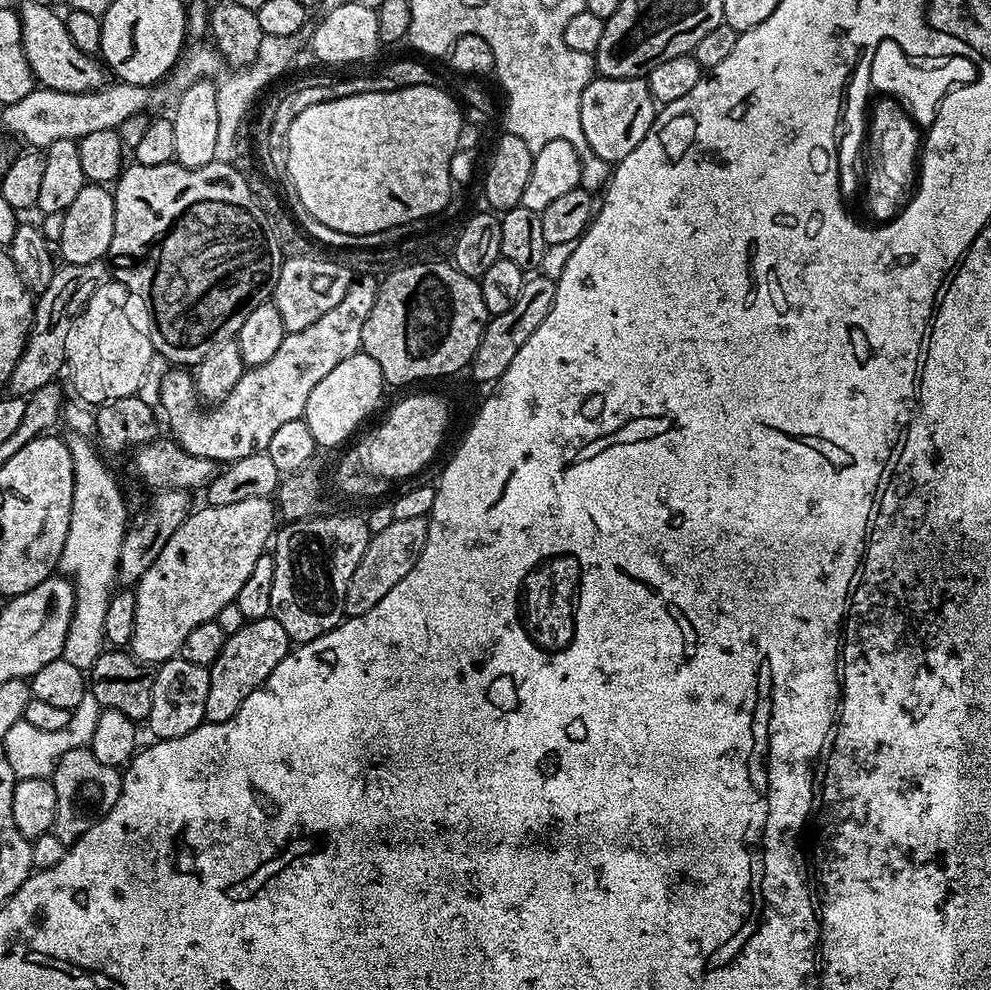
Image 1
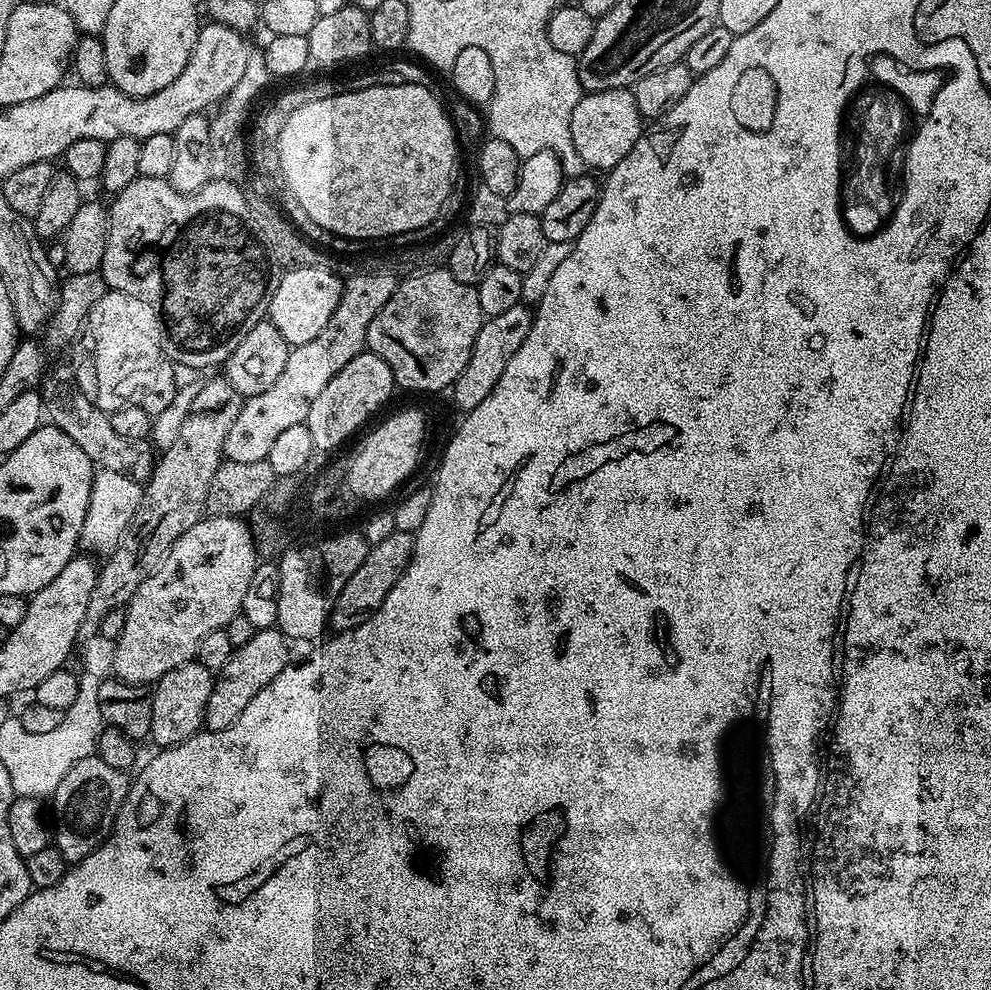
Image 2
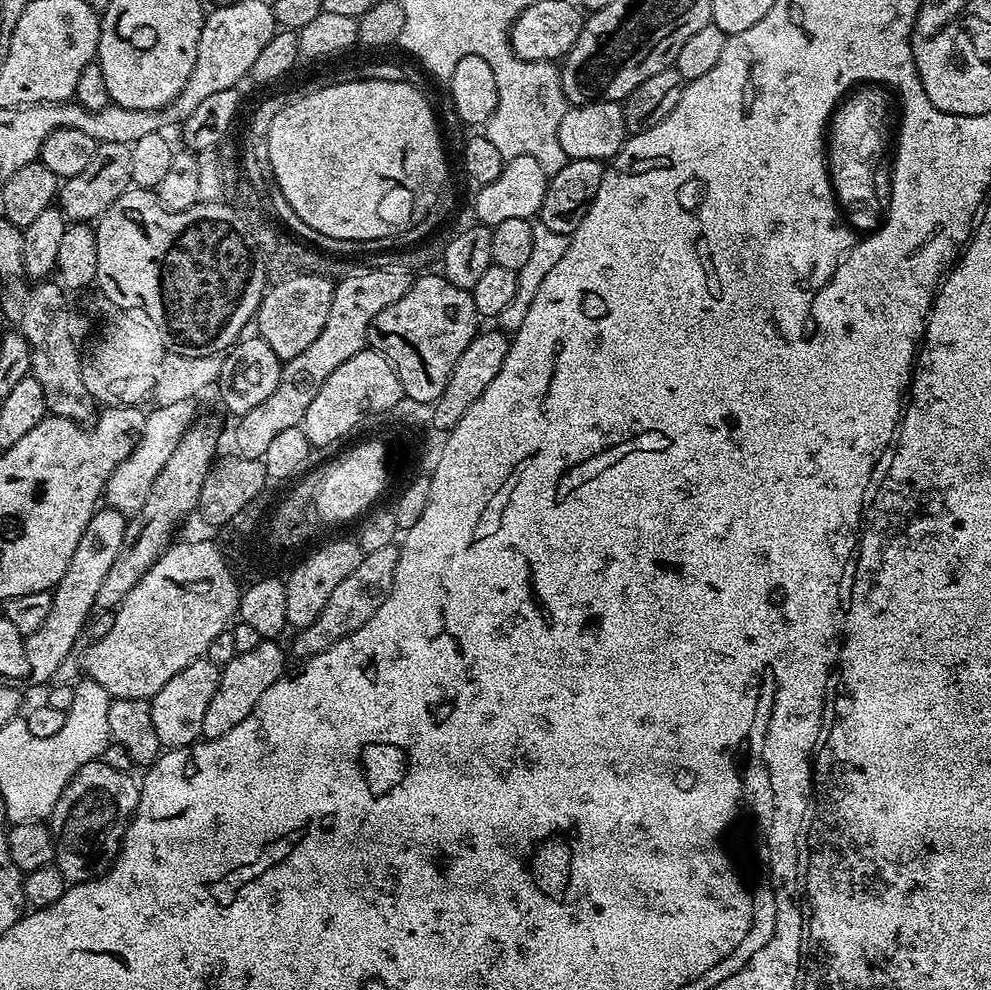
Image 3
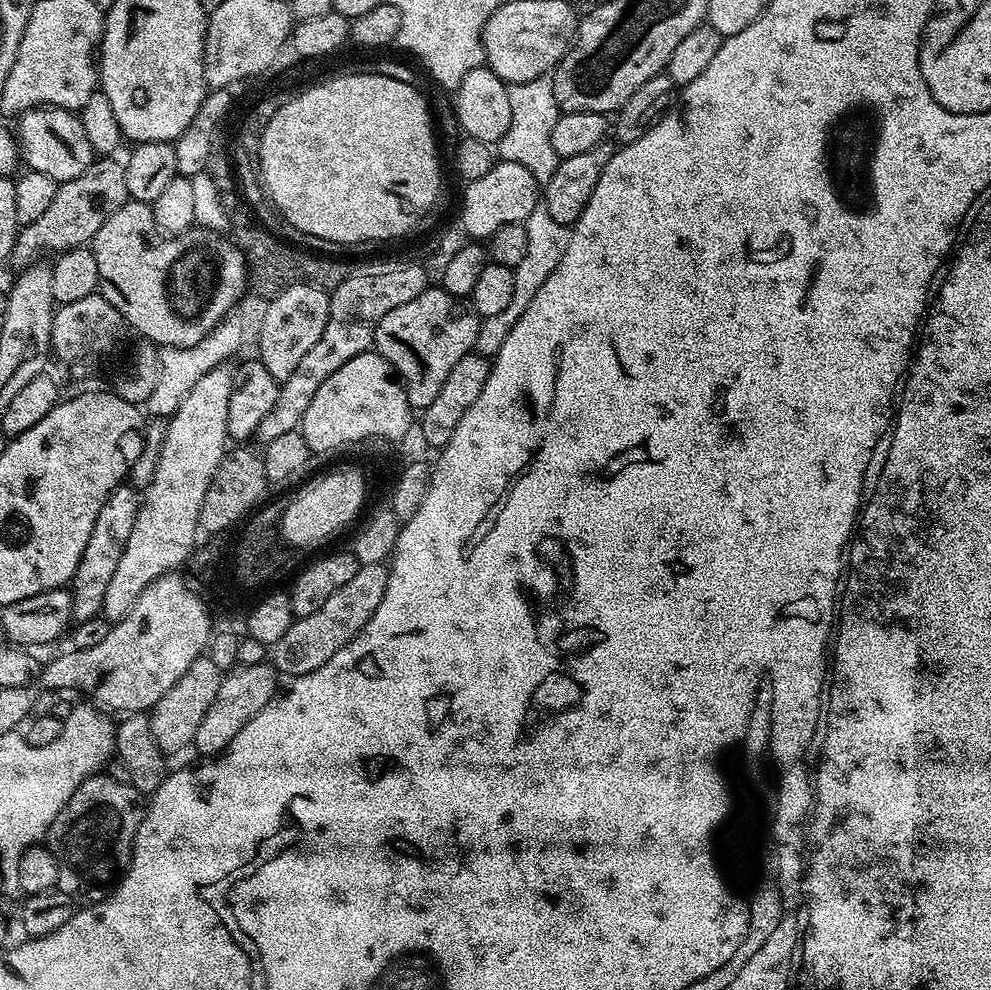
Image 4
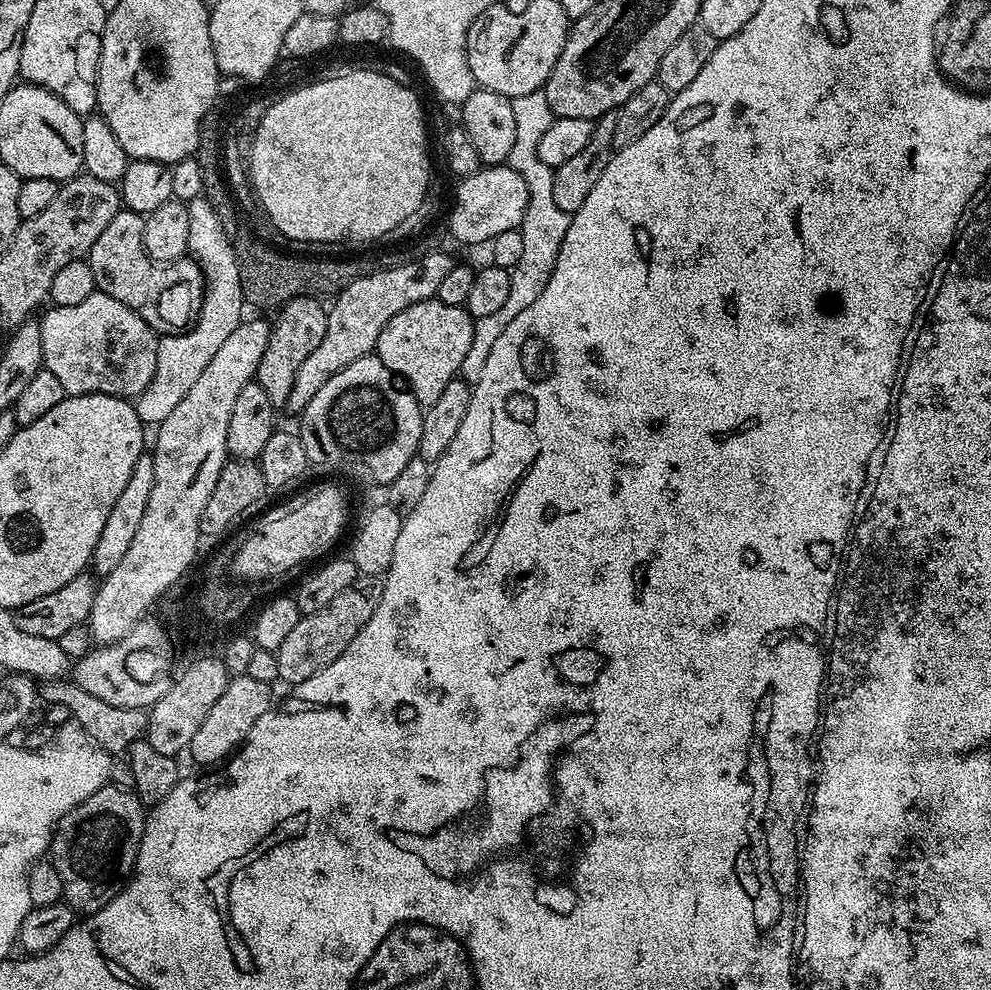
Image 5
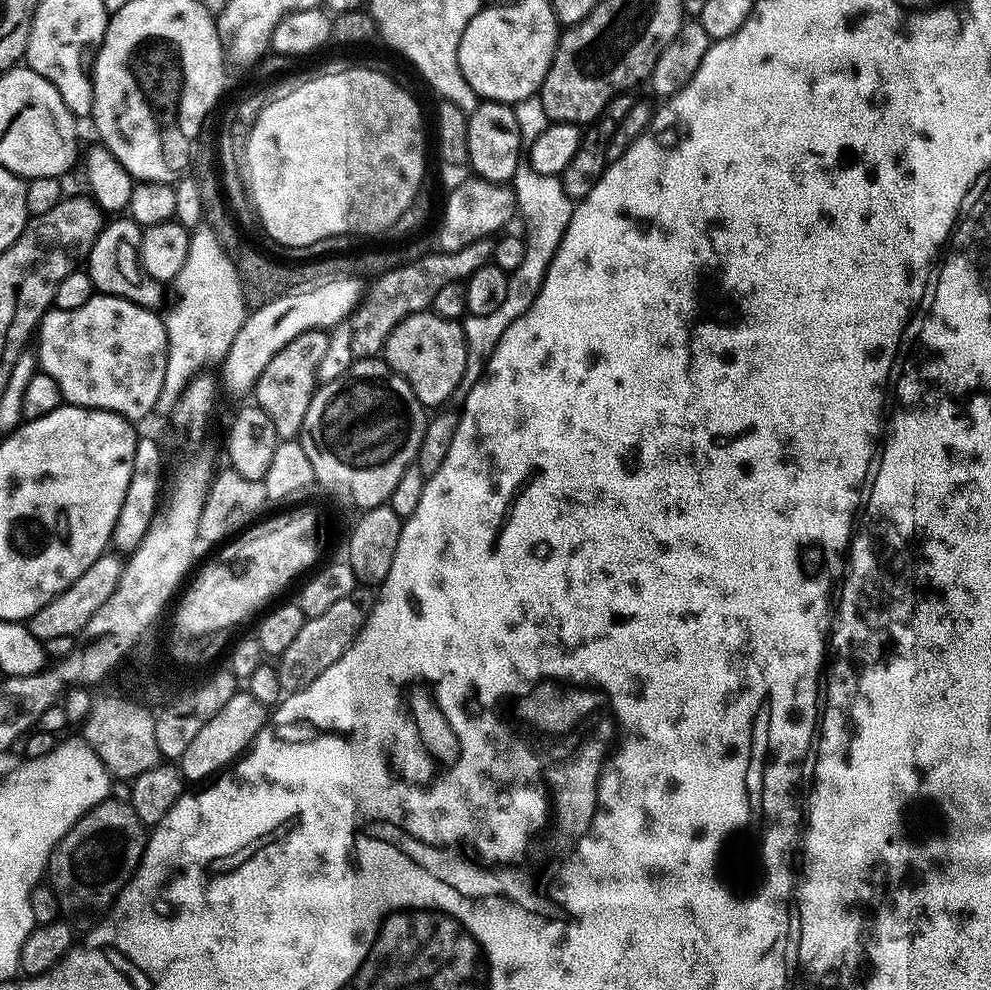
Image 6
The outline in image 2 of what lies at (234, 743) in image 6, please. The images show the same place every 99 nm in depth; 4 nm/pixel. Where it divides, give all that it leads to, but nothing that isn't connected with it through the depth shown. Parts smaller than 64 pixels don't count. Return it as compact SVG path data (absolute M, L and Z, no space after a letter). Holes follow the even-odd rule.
M261 628L256 631L254 638L241 648L233 648L230 662L215 673L214 683L210 690L210 702L206 702L204 711L204 728L209 732L226 730L226 726L234 726L238 722L242 710L254 699L254 694L262 690L262 686L270 686L278 674L290 663L288 656L290 641L279 628Z

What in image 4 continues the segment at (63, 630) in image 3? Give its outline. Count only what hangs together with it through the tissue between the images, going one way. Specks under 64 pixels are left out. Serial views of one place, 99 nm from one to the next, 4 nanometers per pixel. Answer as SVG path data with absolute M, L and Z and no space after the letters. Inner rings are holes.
M132 486L116 487L102 502L102 510L98 510L98 518L94 518L90 538L82 550L82 562L70 580L74 589L74 616L77 621L101 615L106 586L110 586L110 578L114 578L114 570L118 570L118 561L122 558L122 550L126 550L126 542L130 542L130 530L134 530L137 507L138 492Z

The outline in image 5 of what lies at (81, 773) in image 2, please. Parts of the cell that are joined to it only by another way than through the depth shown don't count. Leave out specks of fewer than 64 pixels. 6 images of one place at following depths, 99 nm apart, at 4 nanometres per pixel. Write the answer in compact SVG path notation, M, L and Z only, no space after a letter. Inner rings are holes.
M105 786L90 794L86 802L74 806L57 822L52 833L50 863L54 870L58 870L64 883L63 903L67 904L73 913L87 914L102 910L102 906L109 904L124 889L132 869L136 867L136 855L142 842L145 819L145 805L141 804L135 791L127 792L115 786Z

